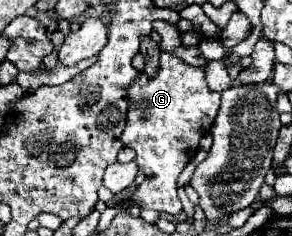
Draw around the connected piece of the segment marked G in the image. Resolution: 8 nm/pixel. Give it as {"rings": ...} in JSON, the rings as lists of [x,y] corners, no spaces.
{"rings":[[[161,53],[157,75],[147,77],[141,73],[129,87],[127,97],[131,99],[131,107],[127,111],[121,143],[137,153],[135,163],[145,173],[145,181],[133,191],[125,205],[179,215],[183,205],[177,197],[177,179],[197,153],[201,137],[211,131],[219,111],[221,93],[207,87],[203,69],[191,67],[171,53]]]}

